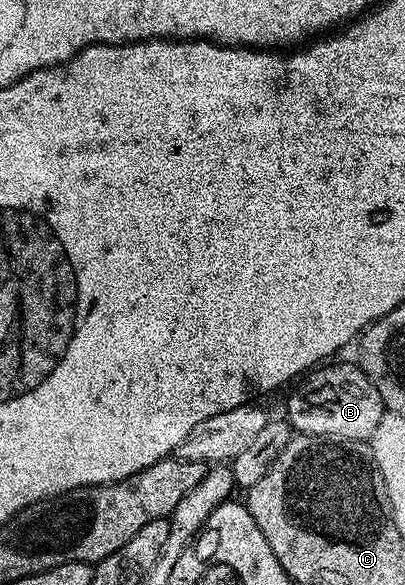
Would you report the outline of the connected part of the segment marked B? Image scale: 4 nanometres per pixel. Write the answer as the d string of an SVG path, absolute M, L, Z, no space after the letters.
M348 362L328 365L332 364L313 369L289 396L286 421L293 431L325 440L360 442L371 439L374 428L378 428L386 413L378 388L364 375L359 365L352 363L351 366Z

